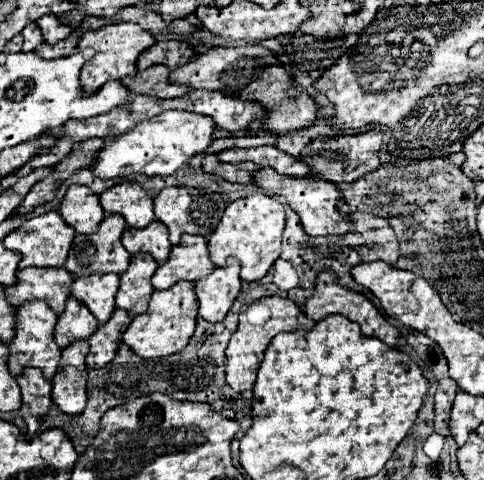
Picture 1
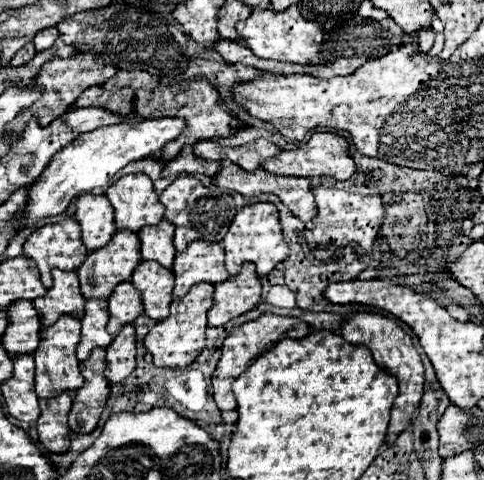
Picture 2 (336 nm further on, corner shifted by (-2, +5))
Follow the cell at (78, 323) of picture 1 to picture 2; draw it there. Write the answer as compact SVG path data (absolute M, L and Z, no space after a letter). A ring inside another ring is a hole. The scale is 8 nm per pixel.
M89 299L85 303L85 317L81 319L83 331L81 331L81 343L77 347L77 359L85 361L95 347L109 347L113 341L113 335L107 333L109 323L109 309L107 301L101 299Z

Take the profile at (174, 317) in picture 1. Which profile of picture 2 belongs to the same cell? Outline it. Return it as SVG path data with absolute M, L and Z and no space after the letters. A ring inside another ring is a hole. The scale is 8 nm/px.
M197 283L191 291L181 297L173 299L171 315L167 321L159 321L149 335L145 337L145 347L153 355L153 363L157 367L169 369L185 369L189 367L197 355L205 349L205 329L207 329L207 311L213 305L213 285L211 283Z

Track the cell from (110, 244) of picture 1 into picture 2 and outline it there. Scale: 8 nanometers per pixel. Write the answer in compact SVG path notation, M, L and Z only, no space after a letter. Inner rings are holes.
M117 231L115 239L111 239L111 243L107 243L107 247L101 247L99 251L89 253L85 263L79 267L77 277L81 281L83 297L85 299L109 299L119 283L131 279L139 261L141 261L141 255L139 255L137 235L131 235L131 231Z

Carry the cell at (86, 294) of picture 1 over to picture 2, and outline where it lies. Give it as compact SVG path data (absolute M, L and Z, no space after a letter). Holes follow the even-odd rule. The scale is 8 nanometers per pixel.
M129 281L121 283L119 289L115 289L115 295L109 299L109 313L111 319L107 331L111 331L111 335L117 335L121 327L133 323L143 313L141 293Z

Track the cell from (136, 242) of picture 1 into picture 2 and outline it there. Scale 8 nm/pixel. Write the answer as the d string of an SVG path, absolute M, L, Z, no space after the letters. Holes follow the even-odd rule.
M163 219L157 225L143 227L137 233L141 241L141 257L145 261L157 261L163 267L171 269L175 259L175 247L173 247L173 225Z

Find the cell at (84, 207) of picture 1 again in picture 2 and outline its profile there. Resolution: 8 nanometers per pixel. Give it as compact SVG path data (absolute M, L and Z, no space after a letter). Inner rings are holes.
M83 193L75 201L77 213L75 219L81 225L81 241L89 251L105 247L115 235L115 213L105 195Z

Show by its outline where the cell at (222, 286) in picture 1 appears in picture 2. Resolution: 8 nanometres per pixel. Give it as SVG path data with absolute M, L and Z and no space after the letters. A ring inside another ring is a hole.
M245 263L235 279L215 285L215 303L209 311L209 325L221 327L229 319L251 311L261 301L261 283L253 263Z

